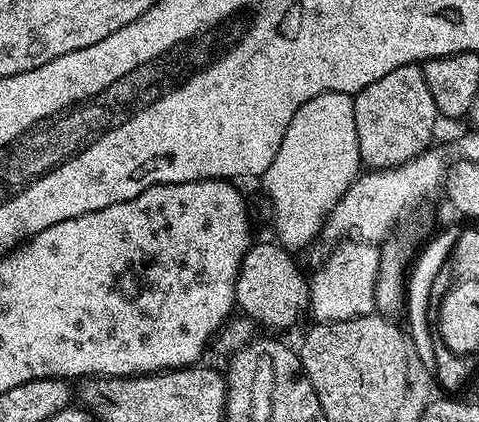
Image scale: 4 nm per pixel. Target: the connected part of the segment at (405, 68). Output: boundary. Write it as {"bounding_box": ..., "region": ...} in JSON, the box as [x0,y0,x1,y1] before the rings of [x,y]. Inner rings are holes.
{"bounding_box":[352,63,442,169],"region":[[[414,63],[402,65],[366,85],[356,92],[352,105],[360,161],[368,169],[397,167],[429,150],[435,144],[436,126],[442,123],[440,110],[426,89],[423,70]]]}

